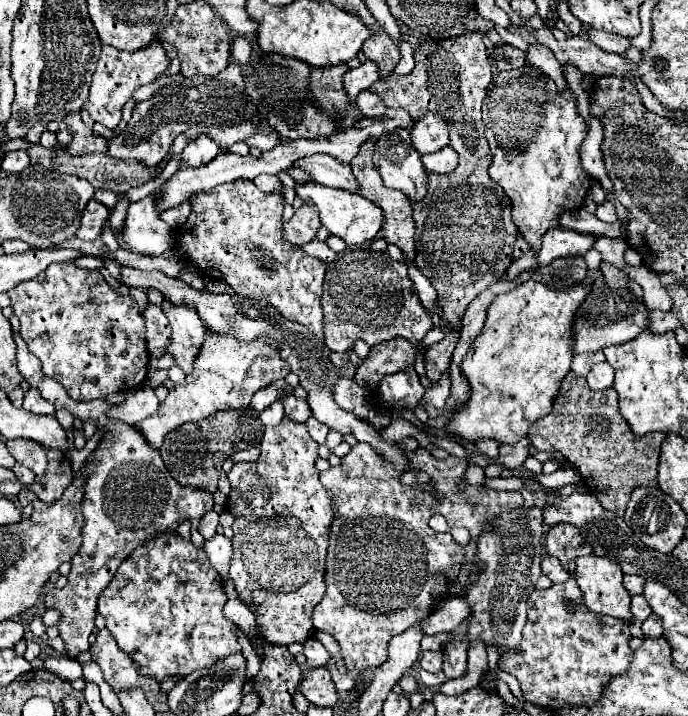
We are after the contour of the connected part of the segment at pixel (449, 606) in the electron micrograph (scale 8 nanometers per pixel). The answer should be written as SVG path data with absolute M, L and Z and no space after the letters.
M463 597L443 599L433 615L421 621L423 635L437 635L443 631L455 631L465 619L469 619L469 603Z

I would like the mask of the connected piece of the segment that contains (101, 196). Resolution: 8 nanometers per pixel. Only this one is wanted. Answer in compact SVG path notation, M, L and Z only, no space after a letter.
M96 190L94 199L112 209L118 201L118 195L109 190Z

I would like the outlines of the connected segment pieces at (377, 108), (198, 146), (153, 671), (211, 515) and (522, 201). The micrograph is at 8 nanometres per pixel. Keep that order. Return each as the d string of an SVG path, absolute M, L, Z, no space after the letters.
M369 89L359 93L359 99L355 99L355 105L357 105L357 109L361 111L363 117L379 117L385 111L383 103L379 103L379 97L371 95Z
M201 133L183 149L181 167L199 167L215 159L215 155L219 155L219 145L207 133Z
M171 531L143 543L119 565L115 577L99 595L97 613L105 617L105 627L115 637L119 649L133 659L137 671L145 677L155 677L161 683L165 677L187 677L195 669L211 667L215 661L241 651L237 625L221 613L225 603L227 595L221 577L209 563L205 547L195 547L191 539L183 539Z
M214 510L208 511L201 521L199 521L199 533L203 536L204 541L209 541L215 534L219 525L219 514Z
M533 65L503 71L487 89L483 125L493 153L489 175L511 199L513 223L537 255L541 237L549 229L559 227L561 213L583 205L591 185L579 159L587 127L577 115L575 95L573 91L559 95L555 83L547 75L539 75L539 69Z

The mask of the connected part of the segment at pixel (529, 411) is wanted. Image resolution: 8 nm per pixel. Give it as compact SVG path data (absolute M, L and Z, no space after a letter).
M527 281L509 293L497 295L491 301L491 305L487 307L485 327L475 337L465 359L459 365L469 383L471 397L447 419L443 429L447 431L449 437L455 437L465 447L477 445L477 441L481 439L493 439L499 445L517 443L521 437L525 437L533 421L545 417L551 411L553 397L557 395L563 377L571 371L573 359L571 323L579 303L583 303L587 293L589 289L583 285L575 285L563 291L551 291L549 287L543 287L543 283Z

